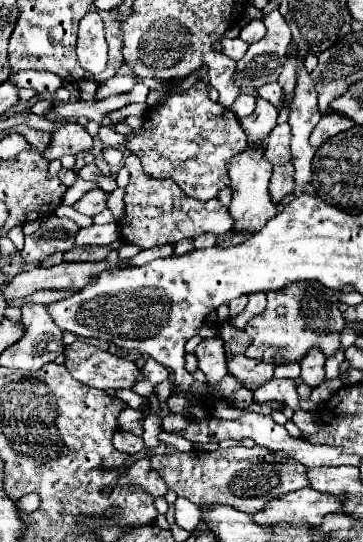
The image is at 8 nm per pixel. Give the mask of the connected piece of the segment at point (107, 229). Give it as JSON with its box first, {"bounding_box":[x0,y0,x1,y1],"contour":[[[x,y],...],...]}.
{"bounding_box":[76,223,120,245],"contour":[[[116,223],[108,225],[90,225],[78,231],[76,245],[110,245],[120,237],[120,229]]]}

